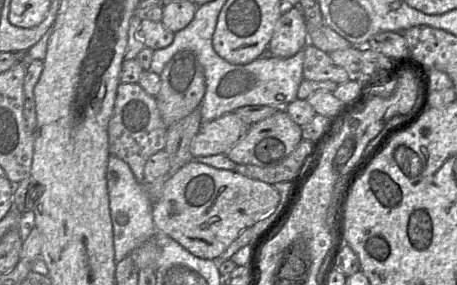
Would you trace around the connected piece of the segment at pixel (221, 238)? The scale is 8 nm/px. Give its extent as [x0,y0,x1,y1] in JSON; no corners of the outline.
[153,160,279,260]

